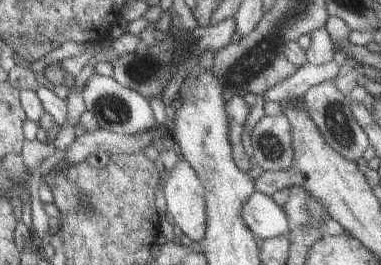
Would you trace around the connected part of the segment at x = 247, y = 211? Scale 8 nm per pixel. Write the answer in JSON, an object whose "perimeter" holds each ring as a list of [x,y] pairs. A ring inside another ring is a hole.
{"perimeter":[[[253,192],[242,205],[240,214],[245,225],[259,239],[287,234],[291,226],[284,209],[271,196]]]}

